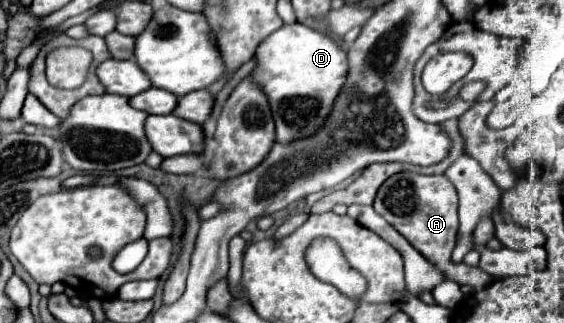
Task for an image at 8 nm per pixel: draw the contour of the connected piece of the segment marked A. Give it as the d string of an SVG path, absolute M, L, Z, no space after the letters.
M401 172L401 174L393 174L393 178L387 178L383 184L381 184L381 190L377 192L377 198L373 202L373 208L377 210L377 214L381 214L397 232L401 232L415 250L419 250L439 272L447 274L451 280L459 282L459 284L469 284L473 288L483 288L485 284L491 282L491 276L489 274L473 274L471 270L475 268L469 268L465 264L453 264L451 262L451 252L455 248L455 242L457 242L457 192L455 192L455 186L451 184L451 180L441 174L441 176L423 176L423 174L415 174L415 172Z

